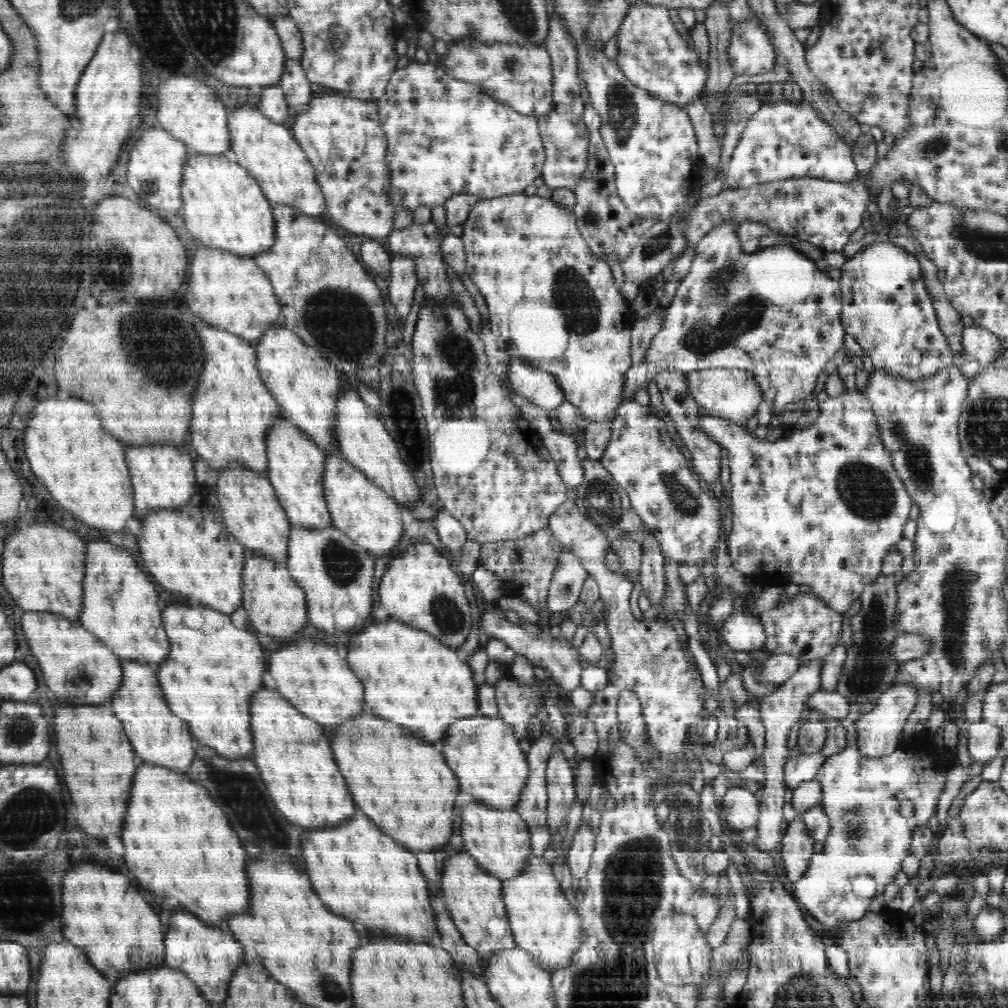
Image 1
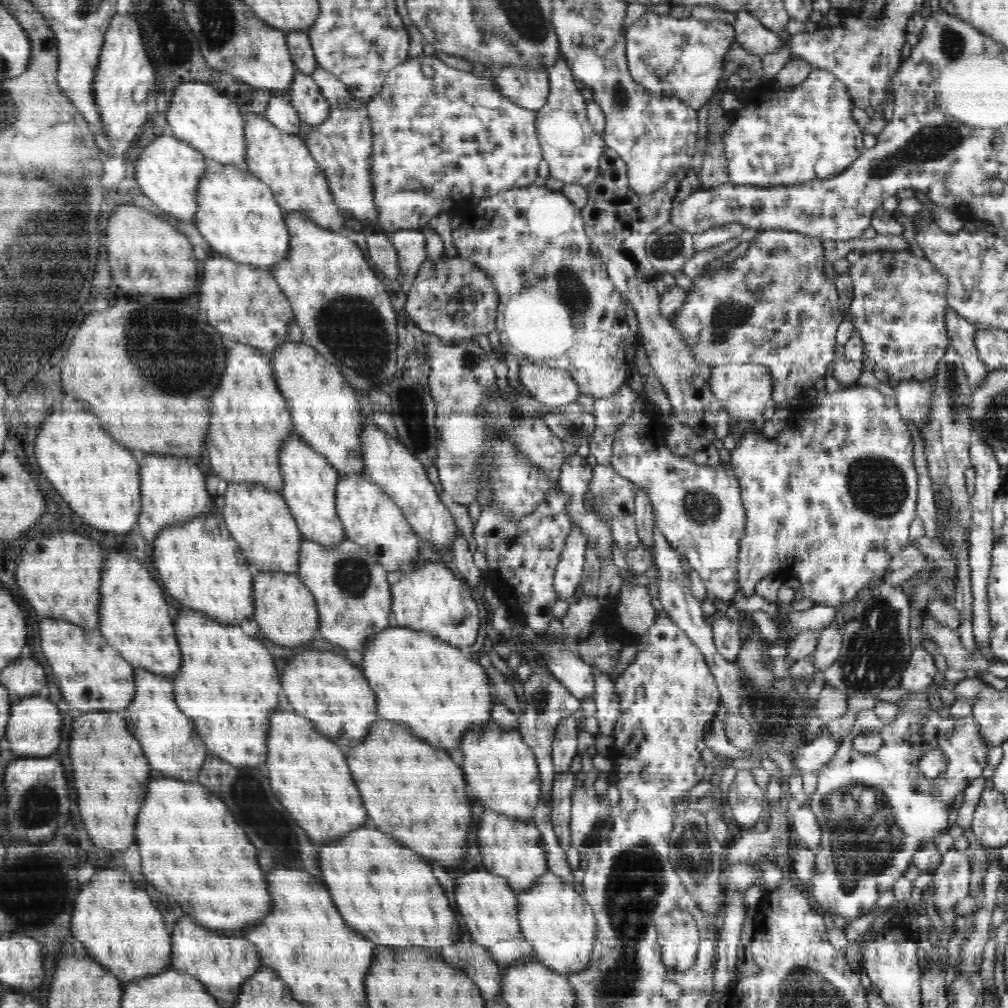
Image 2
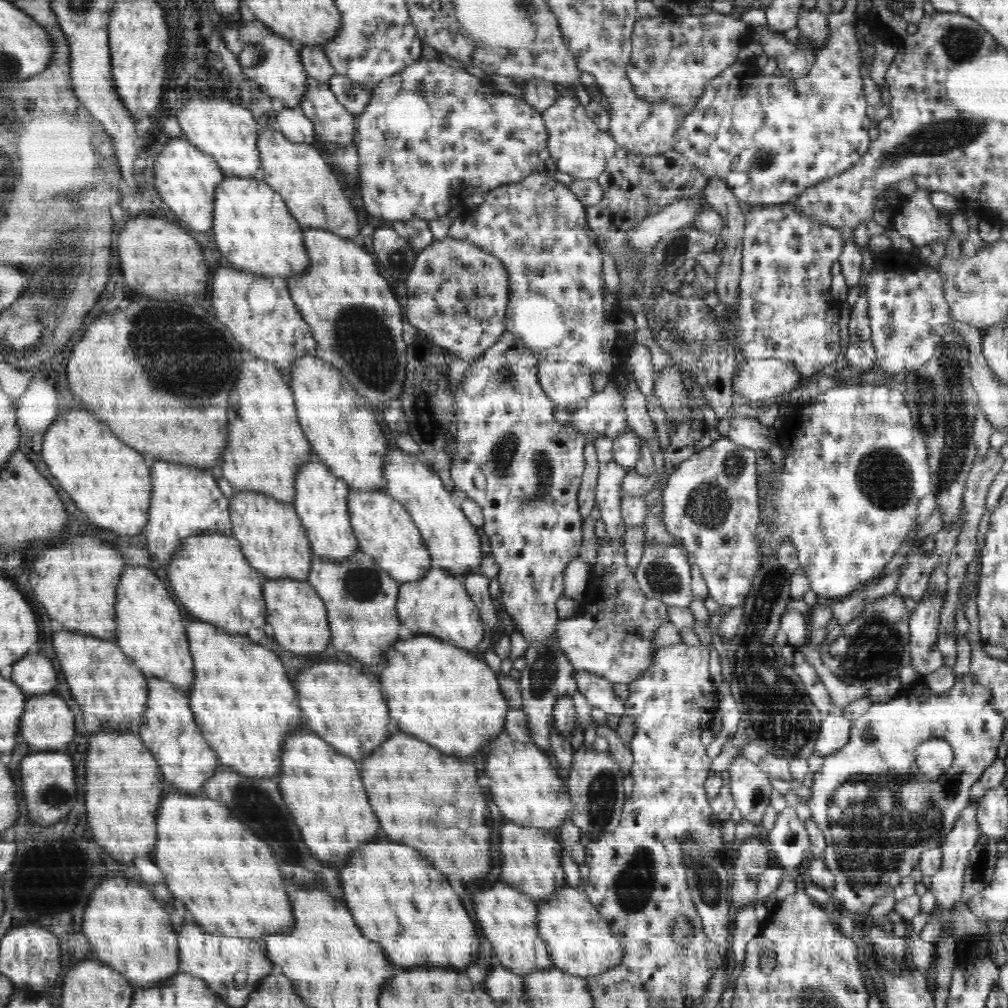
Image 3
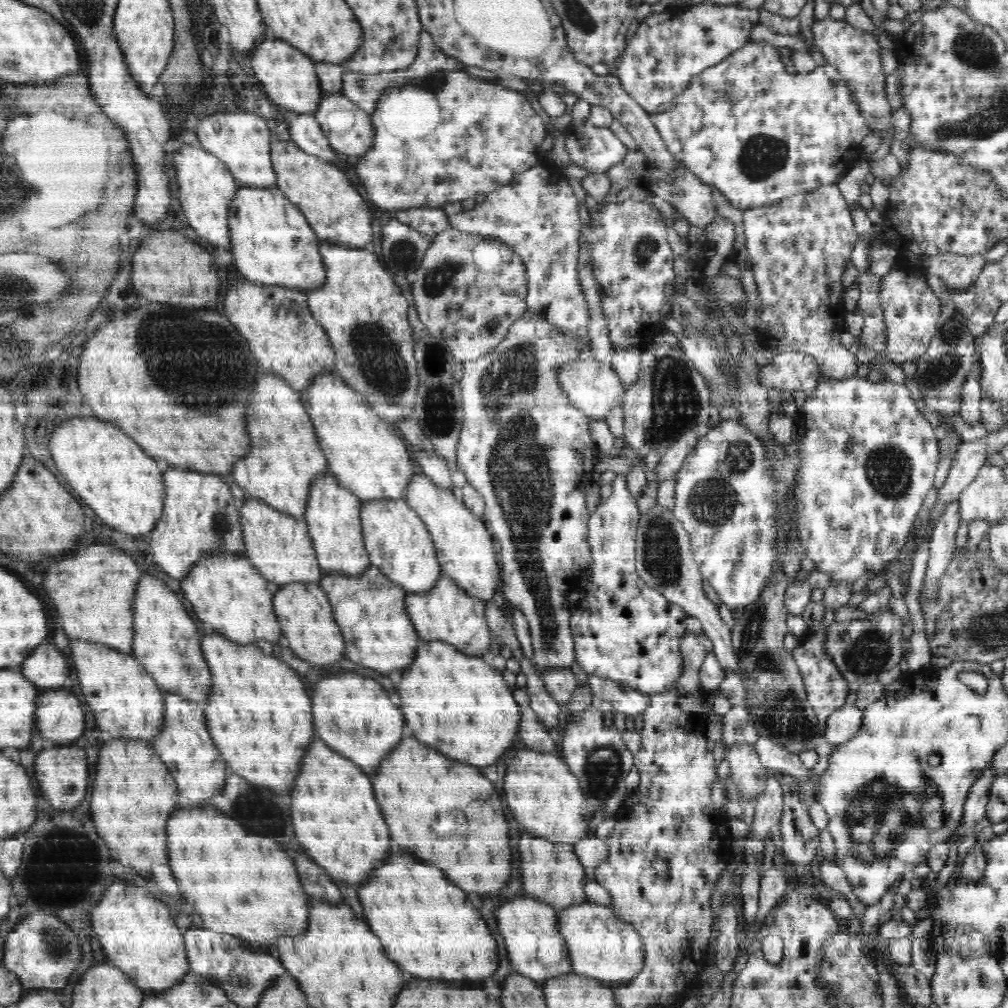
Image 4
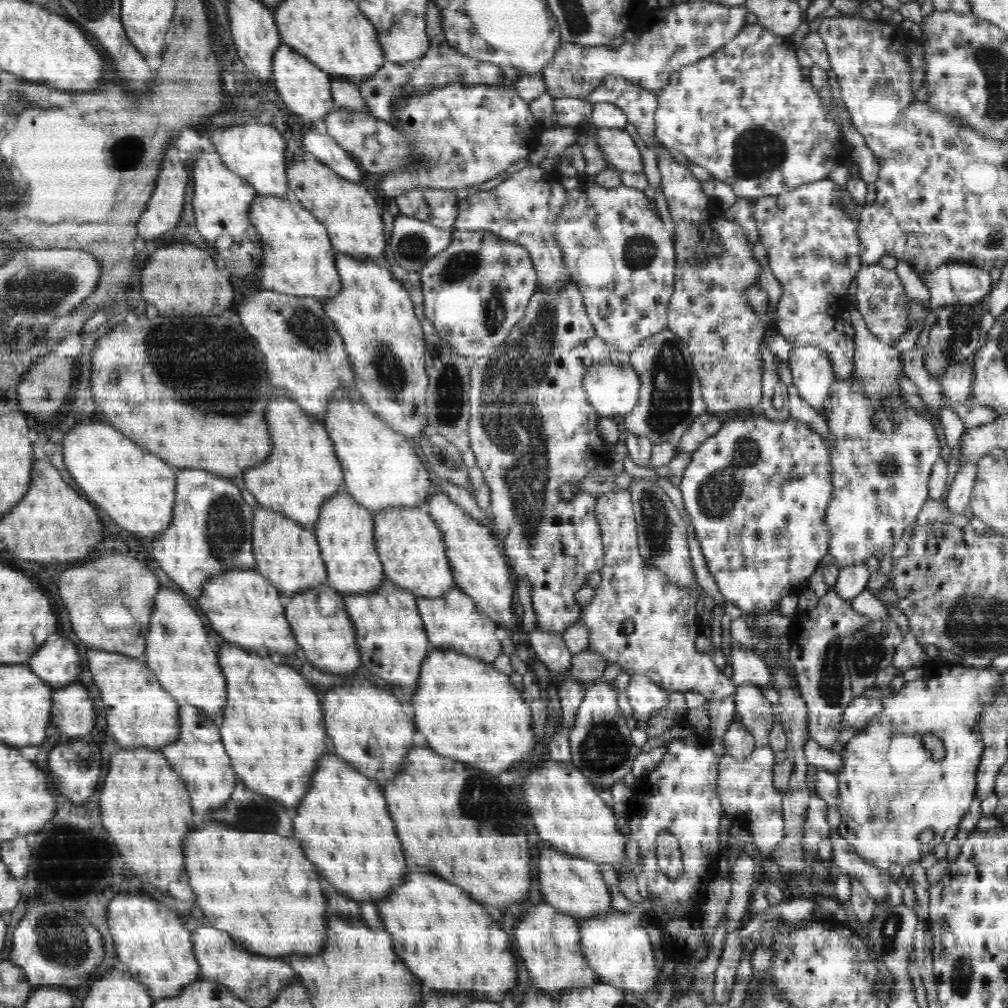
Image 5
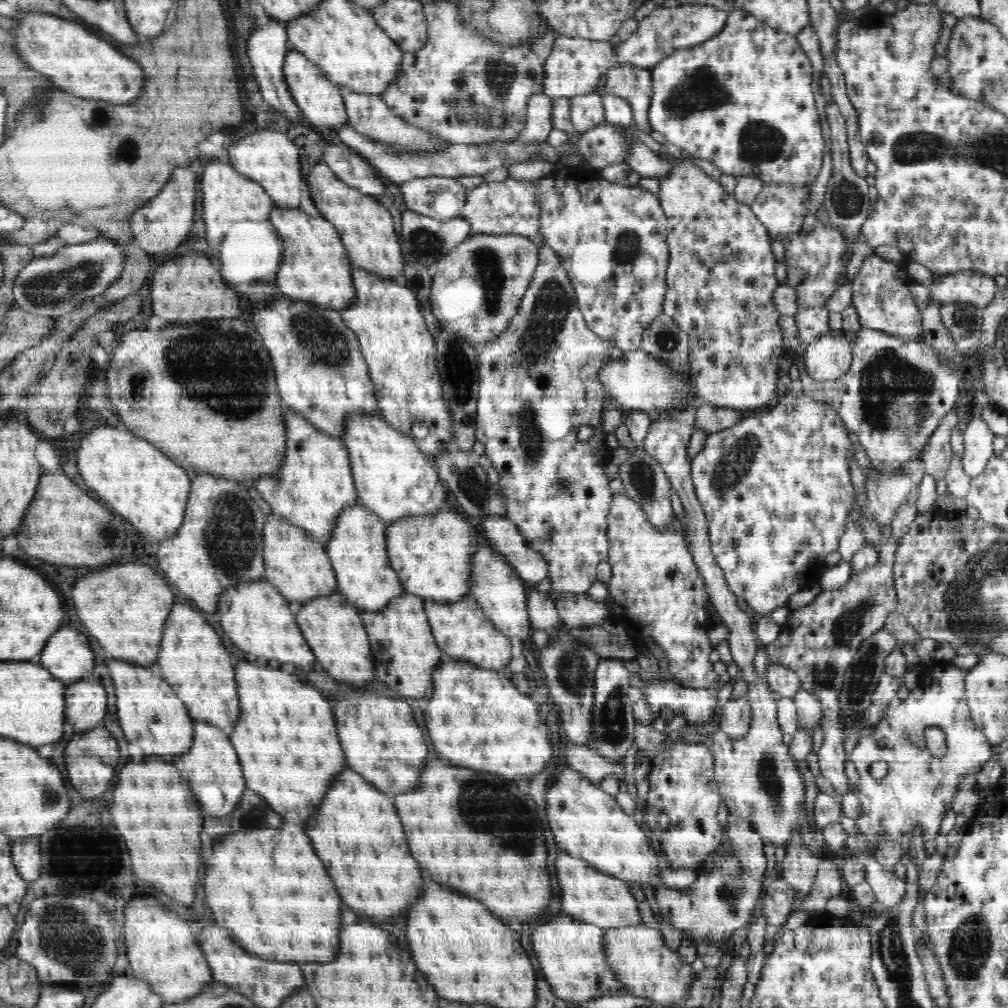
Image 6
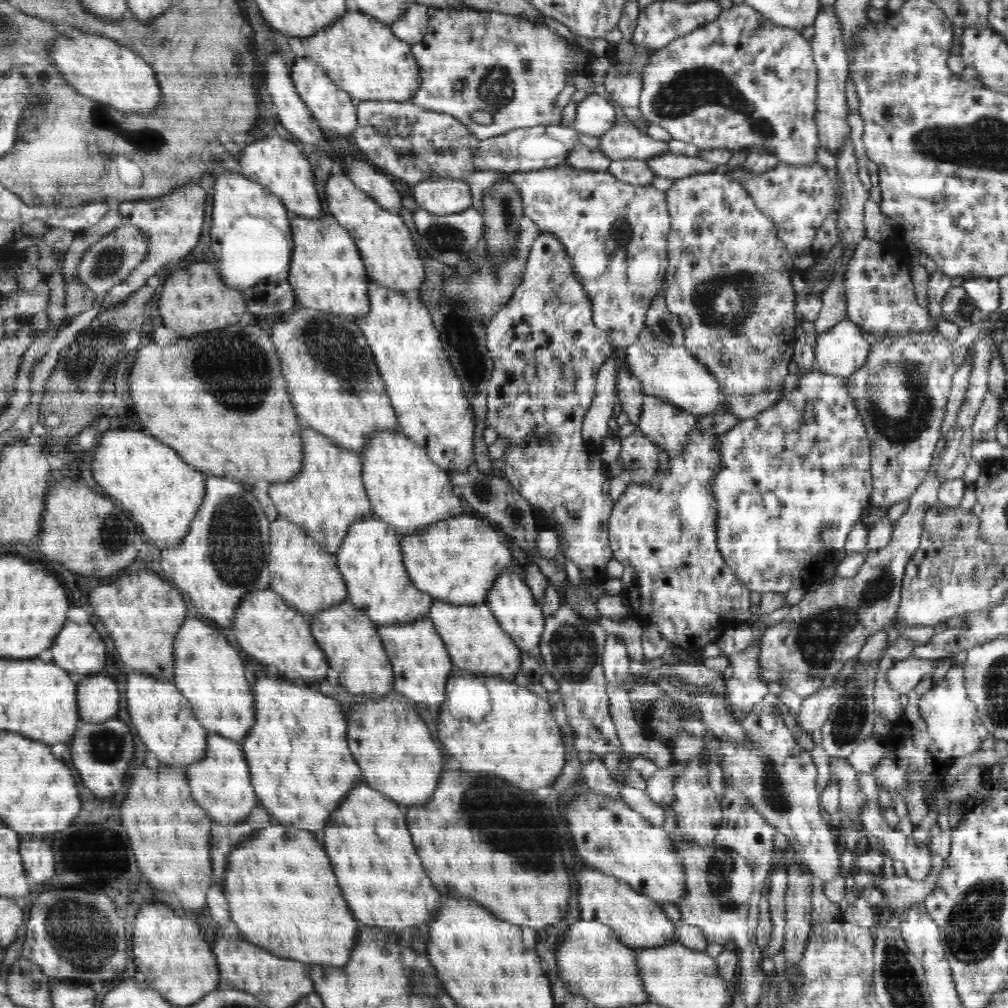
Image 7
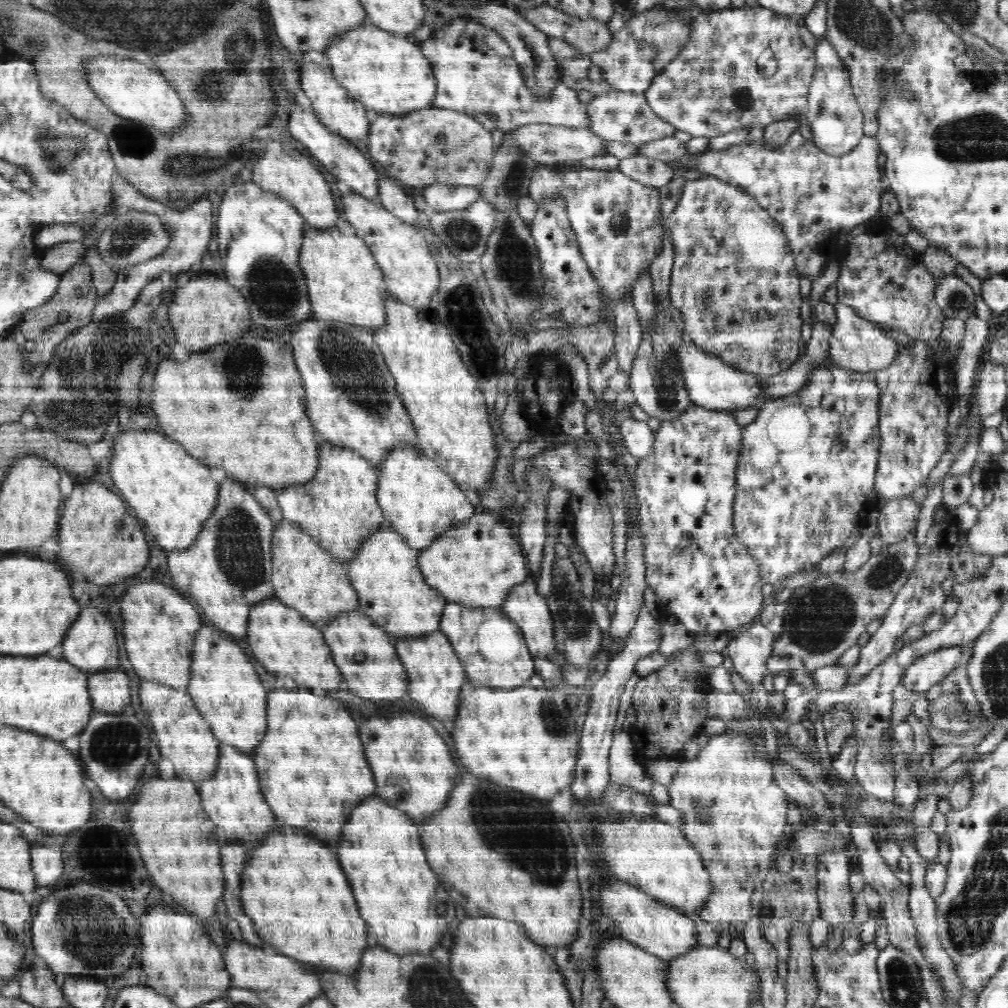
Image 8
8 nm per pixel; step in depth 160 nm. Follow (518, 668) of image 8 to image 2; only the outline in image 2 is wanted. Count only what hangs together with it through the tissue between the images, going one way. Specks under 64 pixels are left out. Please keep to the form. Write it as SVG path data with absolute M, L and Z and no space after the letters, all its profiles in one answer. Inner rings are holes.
M443 559L398 574L391 583L391 612L394 613L397 626L430 633L461 650L469 649L477 639L480 618L476 601L467 585L449 562Z

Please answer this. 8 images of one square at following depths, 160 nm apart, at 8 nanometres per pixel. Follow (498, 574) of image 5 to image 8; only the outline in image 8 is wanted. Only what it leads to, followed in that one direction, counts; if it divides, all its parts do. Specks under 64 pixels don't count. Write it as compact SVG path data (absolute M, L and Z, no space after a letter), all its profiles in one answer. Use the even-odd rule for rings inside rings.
M532 580L516 586L508 596L508 600L499 609L521 627L521 633L526 637L530 654L534 657L546 659L548 654L557 652L558 647L556 647L555 626L553 625L549 603L538 593L536 586L536 583Z

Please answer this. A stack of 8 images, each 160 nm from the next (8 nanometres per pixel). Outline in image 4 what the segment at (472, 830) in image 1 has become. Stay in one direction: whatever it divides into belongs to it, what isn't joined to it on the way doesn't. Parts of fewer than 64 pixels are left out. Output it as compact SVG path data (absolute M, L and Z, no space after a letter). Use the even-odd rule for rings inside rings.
M527 832L522 833L518 838L518 856L524 894L549 904L558 911L588 901L585 866L573 849L573 845L553 843Z

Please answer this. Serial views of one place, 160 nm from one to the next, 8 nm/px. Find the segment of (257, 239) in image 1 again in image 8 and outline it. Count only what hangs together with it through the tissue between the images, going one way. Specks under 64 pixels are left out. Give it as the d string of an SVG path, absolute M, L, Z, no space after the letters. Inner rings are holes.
M308 226L301 246L301 268L309 288L314 319L350 323L367 332L376 332L389 324L386 310L386 300L391 296L389 286L373 252L361 237Z

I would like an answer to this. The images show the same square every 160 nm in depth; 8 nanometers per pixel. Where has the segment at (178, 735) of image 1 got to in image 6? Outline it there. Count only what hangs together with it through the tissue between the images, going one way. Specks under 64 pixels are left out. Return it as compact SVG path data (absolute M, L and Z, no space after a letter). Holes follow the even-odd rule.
M195 721L193 728L196 732L193 748L169 761L180 771L182 780L190 787L205 818L226 817L237 808L245 793L245 775L237 749L230 743L229 735L218 727Z

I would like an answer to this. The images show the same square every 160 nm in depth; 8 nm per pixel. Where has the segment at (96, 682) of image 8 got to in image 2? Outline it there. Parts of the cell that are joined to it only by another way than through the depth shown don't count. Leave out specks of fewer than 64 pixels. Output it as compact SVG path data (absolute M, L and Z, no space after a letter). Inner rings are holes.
M40 696L38 698L24 697L24 700L12 704L5 739L8 740L10 752L16 758L46 757L48 754L56 752L56 746L62 740L60 707L61 705L54 704L54 702L40 698Z

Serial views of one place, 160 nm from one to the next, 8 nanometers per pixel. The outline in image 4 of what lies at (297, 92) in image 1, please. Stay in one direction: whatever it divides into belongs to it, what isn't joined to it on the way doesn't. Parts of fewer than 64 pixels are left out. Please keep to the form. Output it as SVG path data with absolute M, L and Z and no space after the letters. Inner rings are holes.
M324 93L324 98L318 106L318 110L313 113L316 120L319 122L324 136L329 140L330 146L338 153L362 157L368 154L368 150L373 148L374 129L372 115L362 110L356 102L352 102L344 95L336 96Z

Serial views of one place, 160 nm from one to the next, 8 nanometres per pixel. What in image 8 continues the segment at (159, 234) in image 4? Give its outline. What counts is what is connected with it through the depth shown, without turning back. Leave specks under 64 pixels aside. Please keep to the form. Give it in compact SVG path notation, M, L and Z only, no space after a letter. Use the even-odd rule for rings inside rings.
M198 276L188 282L186 288L180 288L180 296L174 298L169 306L168 320L174 330L174 338L184 344L187 350L204 350L208 346L220 345L220 342L236 340L244 336L250 328L250 312L248 304L242 298L240 290L234 286L228 286L224 280L214 276Z

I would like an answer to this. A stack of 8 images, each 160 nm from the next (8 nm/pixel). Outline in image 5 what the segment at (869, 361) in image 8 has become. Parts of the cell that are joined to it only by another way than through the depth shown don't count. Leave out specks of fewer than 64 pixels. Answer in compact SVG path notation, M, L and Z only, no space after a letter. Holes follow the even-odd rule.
M820 346L793 347L787 363L798 395L823 416L830 386L837 380L832 355Z

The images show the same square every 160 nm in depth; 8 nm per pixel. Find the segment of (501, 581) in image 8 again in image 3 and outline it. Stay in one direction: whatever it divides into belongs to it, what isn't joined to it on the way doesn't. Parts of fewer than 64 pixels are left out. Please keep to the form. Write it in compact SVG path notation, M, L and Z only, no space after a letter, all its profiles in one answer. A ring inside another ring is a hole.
M349 489L349 515L354 535L359 544L359 550L369 554L378 566L382 567L395 581L399 583L416 582L430 570L430 551L426 549L426 541L420 535L413 518L406 507L384 490L354 490Z

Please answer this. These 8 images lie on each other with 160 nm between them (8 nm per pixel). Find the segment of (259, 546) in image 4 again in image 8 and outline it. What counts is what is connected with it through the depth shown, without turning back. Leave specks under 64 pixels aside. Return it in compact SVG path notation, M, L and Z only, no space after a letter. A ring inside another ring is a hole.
M282 519L275 525L271 545L271 583L275 598L280 602L302 613L306 620L321 626L330 624L340 614L360 608L357 590L348 577L347 561L338 560L317 539L302 531L299 525Z

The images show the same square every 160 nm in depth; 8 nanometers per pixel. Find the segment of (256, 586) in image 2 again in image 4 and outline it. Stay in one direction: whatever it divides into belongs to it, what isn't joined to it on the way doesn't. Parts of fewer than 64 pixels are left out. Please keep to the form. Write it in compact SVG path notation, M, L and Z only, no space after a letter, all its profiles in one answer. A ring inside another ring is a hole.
M317 581L294 583L273 589L273 610L281 625L281 634L286 636L288 646L298 658L318 666L328 666L344 658L345 637L337 625L328 594Z

